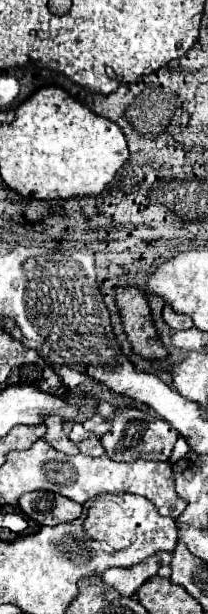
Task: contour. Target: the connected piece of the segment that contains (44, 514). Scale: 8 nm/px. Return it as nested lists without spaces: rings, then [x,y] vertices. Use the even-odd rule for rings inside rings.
[[[27,492],[19,498],[19,508],[39,522],[41,526],[57,526],[63,522],[71,522],[81,516],[81,506],[71,502],[69,498],[61,494],[51,494],[51,492]]]

